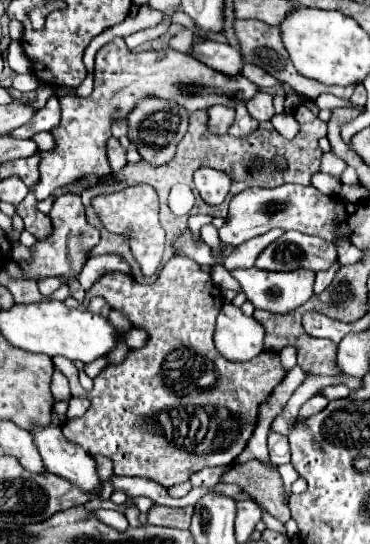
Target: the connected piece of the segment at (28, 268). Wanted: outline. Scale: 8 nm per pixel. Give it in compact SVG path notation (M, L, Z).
M68 194L68 196L58 196L52 204L52 210L48 212L52 220L52 234L44 240L38 240L30 250L32 250L32 262L16 262L20 270L24 270L24 278L46 278L46 276L56 276L56 278L66 278L66 284L70 288L70 294L74 300L80 304L84 302L84 288L78 282L78 274L84 268L84 262L88 260L88 250L92 250L98 240L100 240L100 230L86 220L84 204L80 196Z

